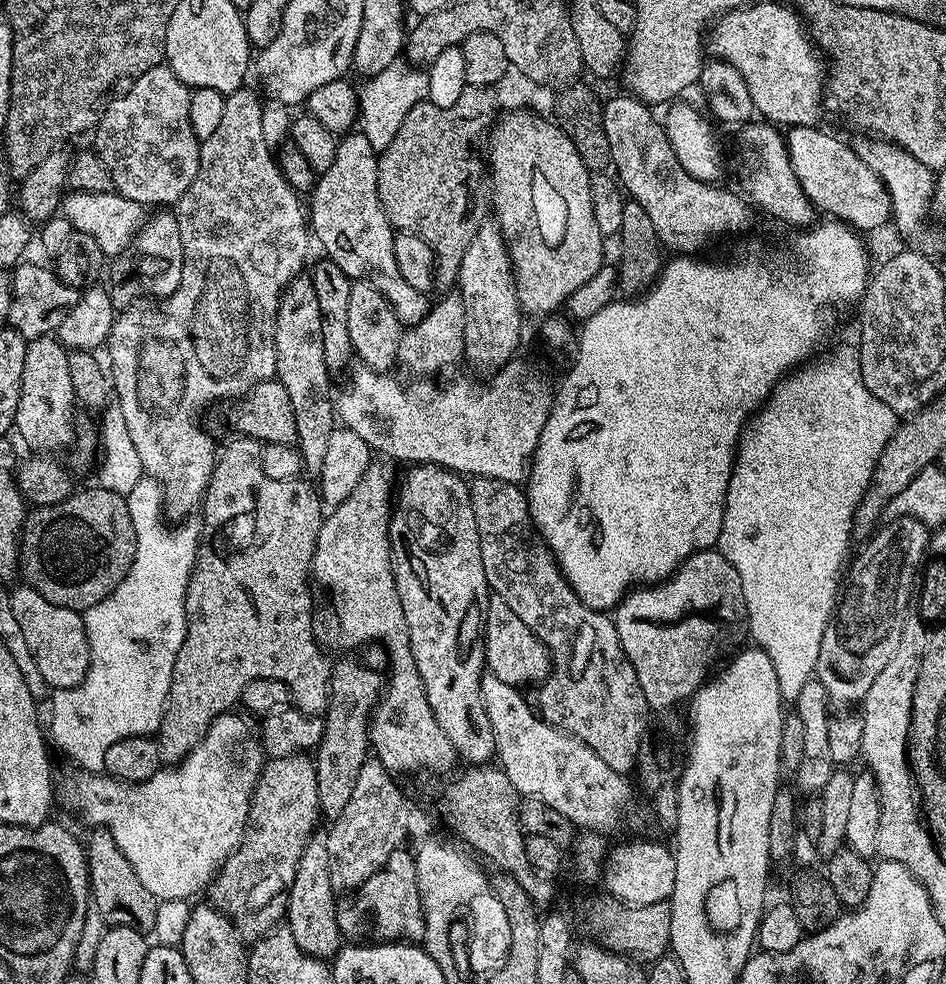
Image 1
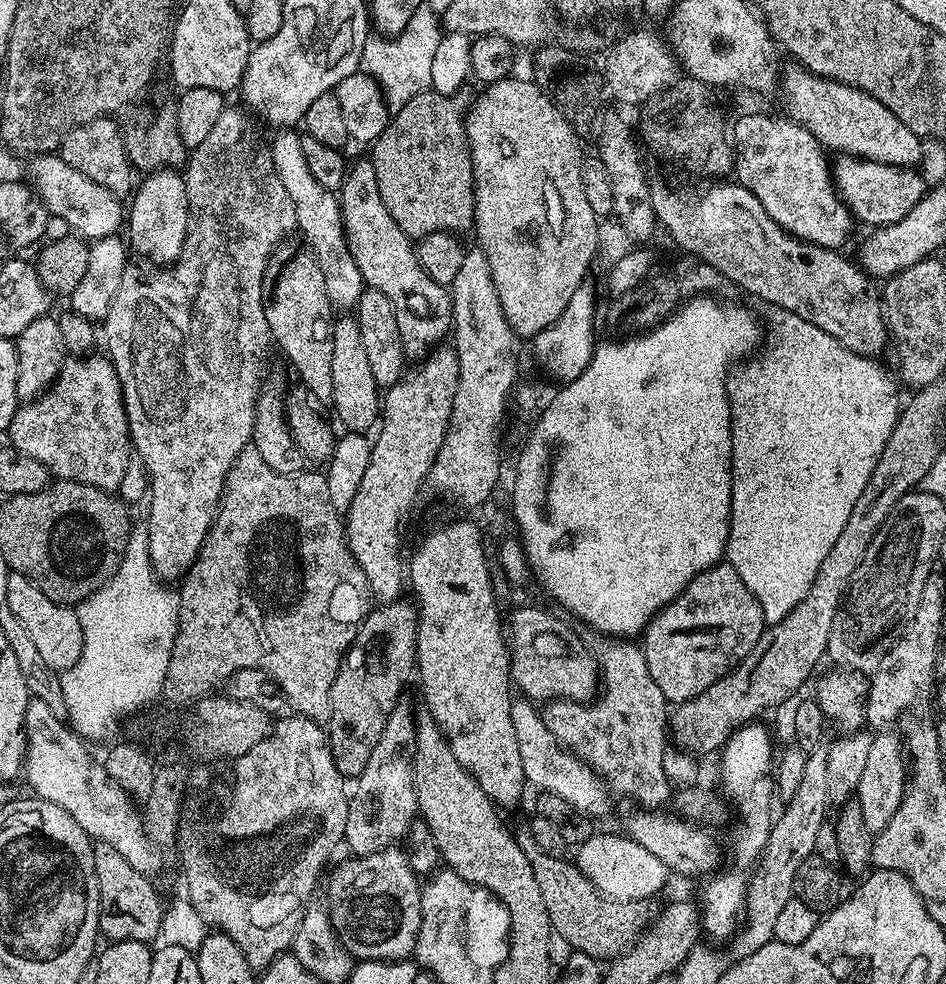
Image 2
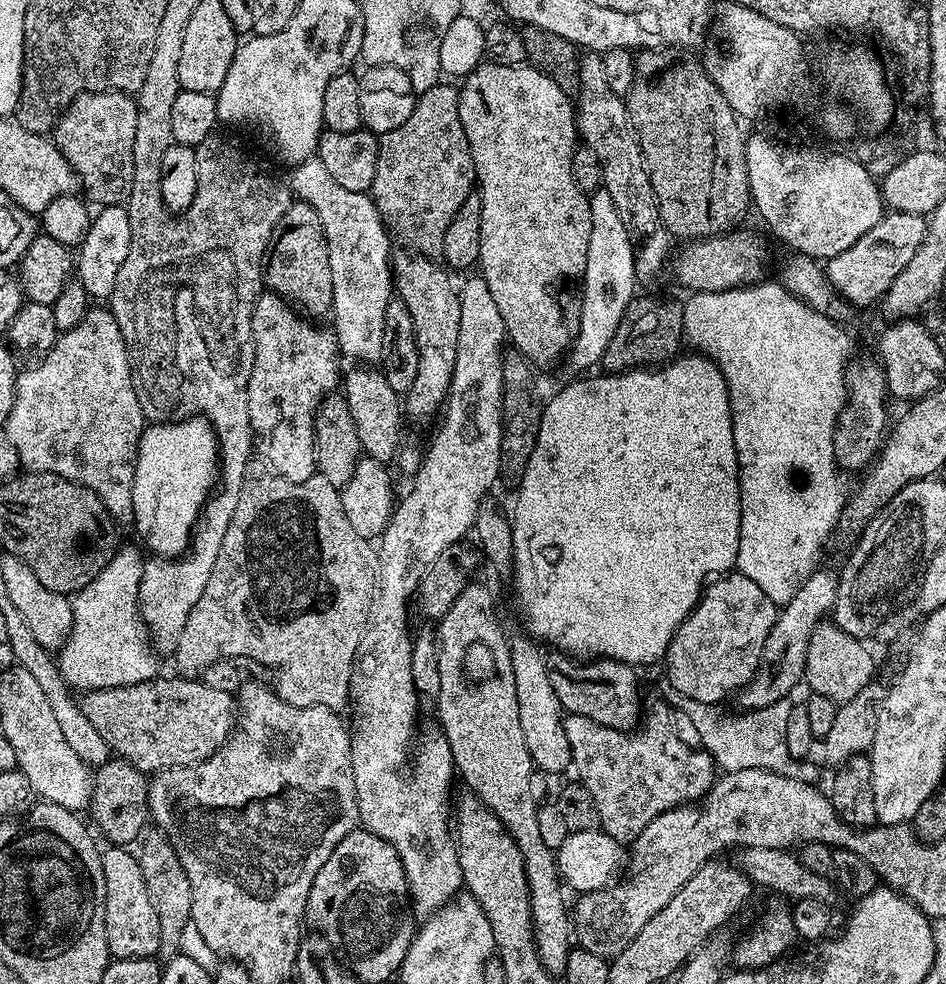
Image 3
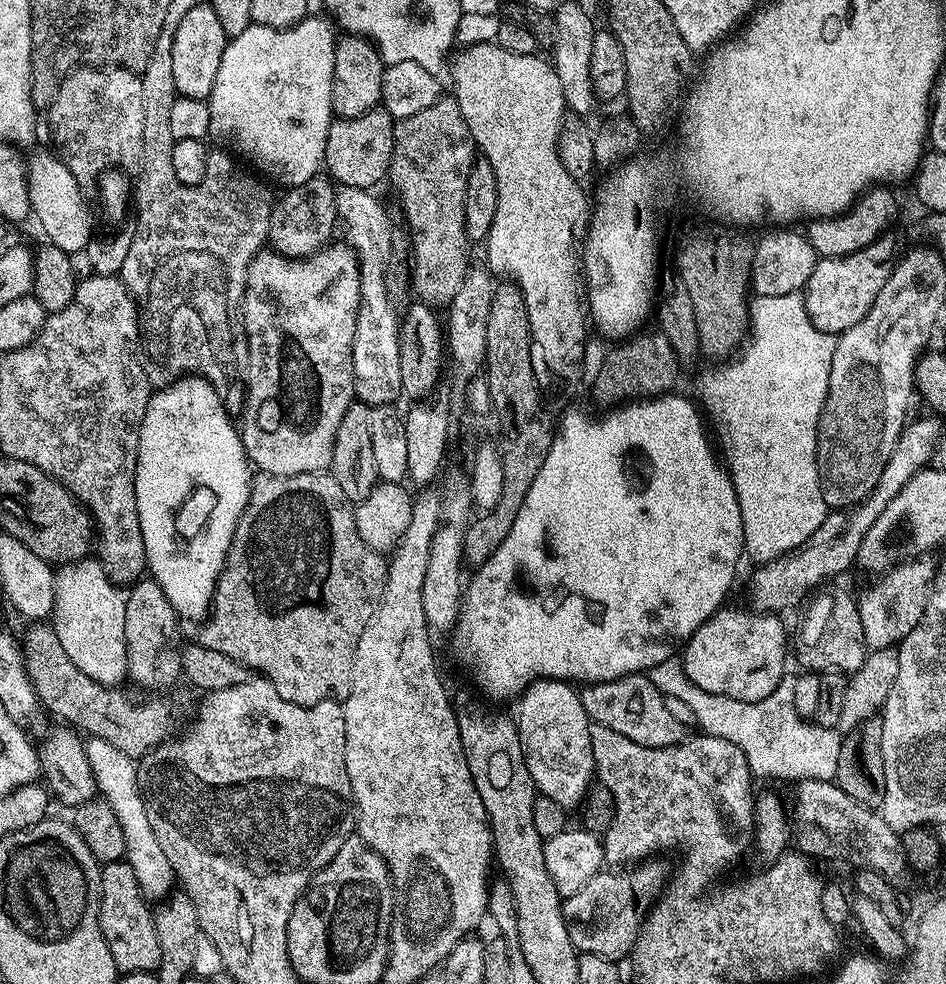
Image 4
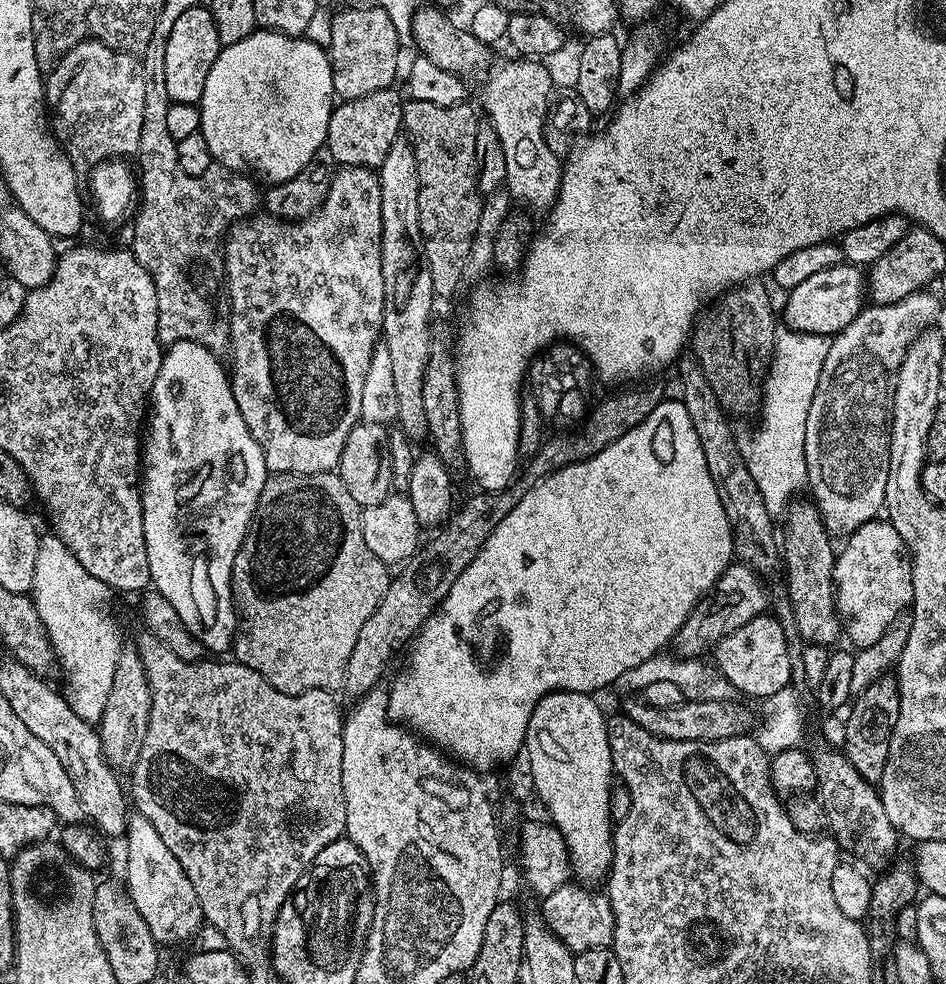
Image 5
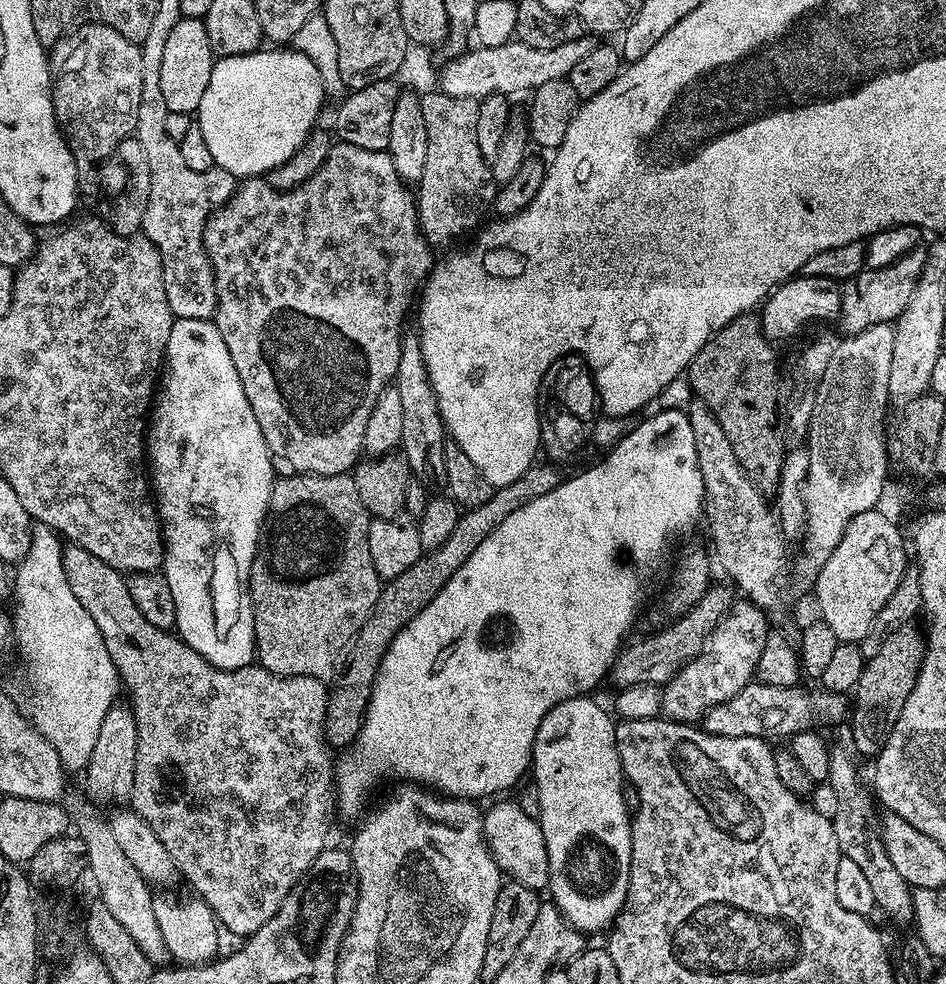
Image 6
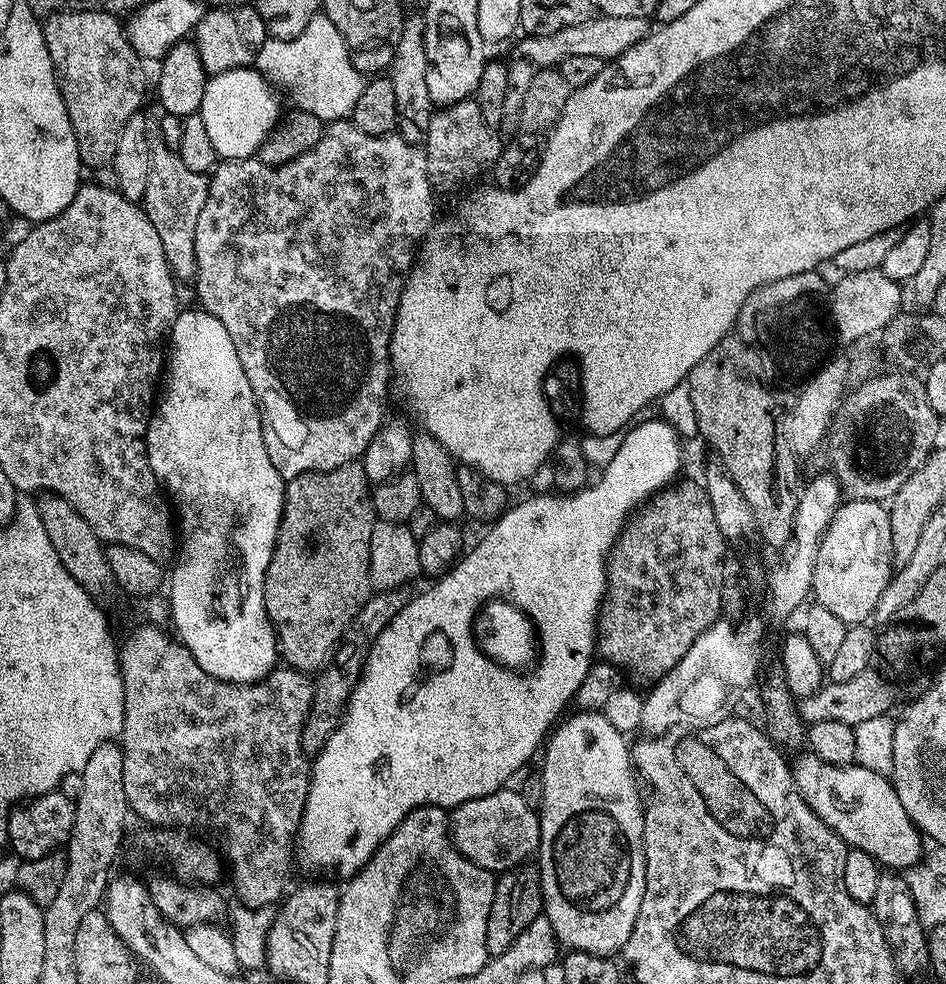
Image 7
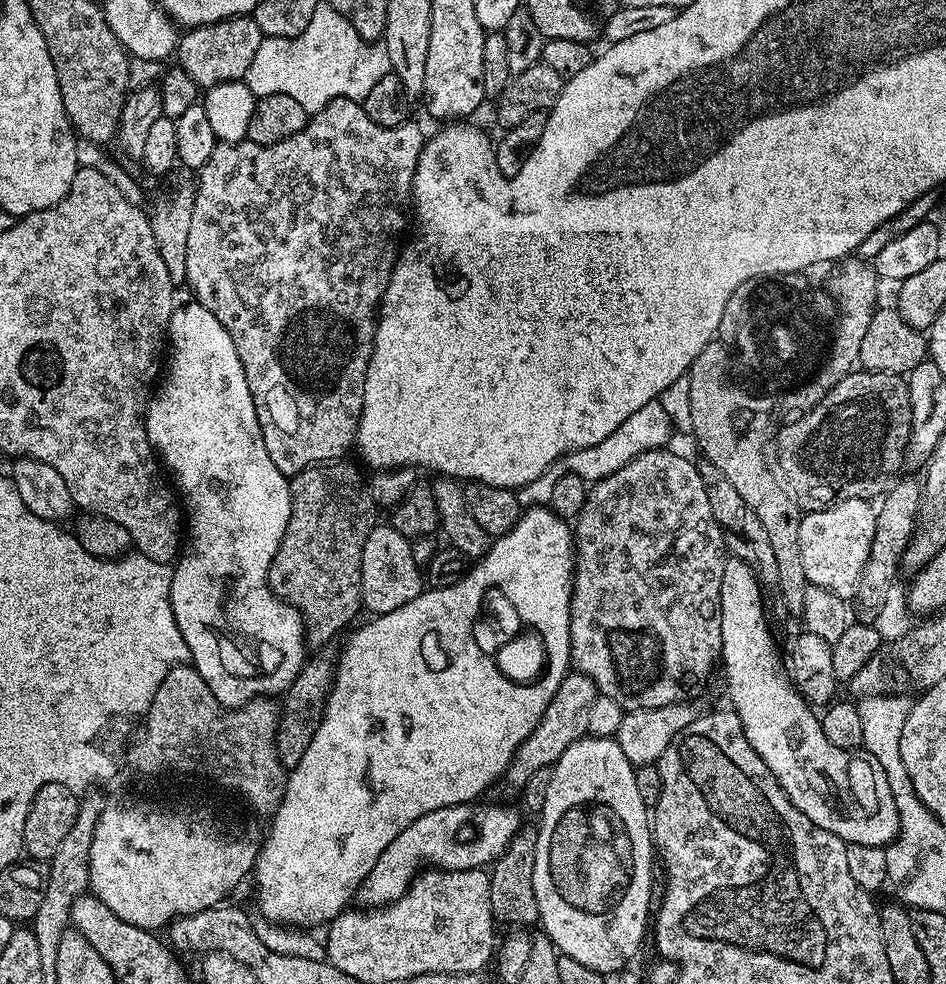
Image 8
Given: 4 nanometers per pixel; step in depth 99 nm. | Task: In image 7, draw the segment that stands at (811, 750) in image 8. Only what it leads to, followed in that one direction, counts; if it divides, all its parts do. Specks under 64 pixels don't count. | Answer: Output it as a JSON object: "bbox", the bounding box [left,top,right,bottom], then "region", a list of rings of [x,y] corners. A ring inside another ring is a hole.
{"bbox":[791,754,922,870],"region":[[[811,754],[803,755],[791,765],[794,782],[810,810],[841,836],[848,848],[870,854],[888,870],[907,870],[921,863],[922,833],[902,810],[902,802],[898,802],[898,794],[885,773],[866,770],[855,762],[831,764]]]}

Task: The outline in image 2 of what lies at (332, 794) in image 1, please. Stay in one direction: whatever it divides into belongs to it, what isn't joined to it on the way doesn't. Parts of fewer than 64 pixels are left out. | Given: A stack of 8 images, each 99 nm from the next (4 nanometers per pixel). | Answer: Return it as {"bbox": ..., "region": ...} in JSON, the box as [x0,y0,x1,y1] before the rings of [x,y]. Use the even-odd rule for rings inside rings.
{"bbox":[326,598,418,778],"region":[[[401,598],[391,602],[384,602],[376,606],[380,608],[373,607],[369,611],[368,616],[360,623],[359,628],[356,629],[354,642],[348,647],[348,651],[344,653],[344,660],[340,663],[340,669],[334,678],[334,686],[330,686],[330,718],[326,722],[328,745],[332,751],[334,766],[340,771],[341,776],[345,778],[358,778],[362,774],[362,770],[366,770],[366,762],[370,762],[370,754],[374,750],[374,746],[378,746],[378,738],[382,738],[382,730],[386,730],[386,722],[390,718],[394,706],[401,703],[402,696],[400,696],[400,691],[403,690],[404,683],[408,680],[408,675],[411,672],[413,675],[416,662],[416,617],[418,615],[418,608],[411,599],[408,599],[409,601],[407,599]]]}

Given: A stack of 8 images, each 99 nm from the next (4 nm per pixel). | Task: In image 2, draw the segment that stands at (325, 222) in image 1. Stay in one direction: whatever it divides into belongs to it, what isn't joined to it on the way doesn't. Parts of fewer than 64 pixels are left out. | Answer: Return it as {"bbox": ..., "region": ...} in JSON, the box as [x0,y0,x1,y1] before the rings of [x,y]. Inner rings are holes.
{"bbox":[338,158,452,353],"region":[[[364,158],[345,171],[338,199],[340,213],[344,215],[348,253],[354,258],[365,285],[371,291],[381,292],[390,298],[398,318],[398,334],[405,353],[427,353],[433,346],[439,345],[443,341],[440,339],[447,332],[449,335],[452,328],[452,293],[422,270],[413,241],[408,241],[409,233],[382,202],[371,159]]]}

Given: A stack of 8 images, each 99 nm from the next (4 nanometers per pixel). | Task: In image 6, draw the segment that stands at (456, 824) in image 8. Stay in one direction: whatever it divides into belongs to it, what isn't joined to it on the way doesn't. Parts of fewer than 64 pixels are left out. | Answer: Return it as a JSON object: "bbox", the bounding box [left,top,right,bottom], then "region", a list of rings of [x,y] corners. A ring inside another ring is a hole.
{"bbox":[483,798,550,890],"region":[[[500,798],[489,812],[483,813],[484,841],[492,852],[494,862],[501,873],[513,881],[525,884],[533,890],[547,889],[550,862],[546,858],[546,838],[542,838],[542,830],[537,817],[526,814],[522,806],[515,800]]]}

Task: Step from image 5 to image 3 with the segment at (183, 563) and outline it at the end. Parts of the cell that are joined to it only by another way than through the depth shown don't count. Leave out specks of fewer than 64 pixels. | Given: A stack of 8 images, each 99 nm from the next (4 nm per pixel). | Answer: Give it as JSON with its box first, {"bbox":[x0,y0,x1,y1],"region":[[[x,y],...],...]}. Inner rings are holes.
{"bbox":[134,416,218,558],"region":[[[190,416],[187,420],[174,420],[167,424],[149,423],[144,433],[140,436],[140,445],[136,451],[136,469],[134,470],[134,529],[144,539],[143,547],[152,551],[151,555],[156,558],[179,558],[188,551],[194,529],[204,511],[204,503],[208,501],[210,493],[218,480],[218,445],[216,443],[216,432],[207,420],[199,416]]]}

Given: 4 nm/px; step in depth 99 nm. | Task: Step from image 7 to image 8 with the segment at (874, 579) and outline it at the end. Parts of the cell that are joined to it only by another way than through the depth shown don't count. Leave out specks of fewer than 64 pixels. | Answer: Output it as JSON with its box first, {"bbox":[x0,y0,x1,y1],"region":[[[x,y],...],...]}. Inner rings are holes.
{"bbox":[799,498,877,598],"region":[[[850,498],[801,515],[799,545],[802,546],[802,566],[809,584],[822,586],[822,590],[830,590],[845,598],[855,597],[866,558],[870,558],[876,514],[877,509],[869,501]]]}

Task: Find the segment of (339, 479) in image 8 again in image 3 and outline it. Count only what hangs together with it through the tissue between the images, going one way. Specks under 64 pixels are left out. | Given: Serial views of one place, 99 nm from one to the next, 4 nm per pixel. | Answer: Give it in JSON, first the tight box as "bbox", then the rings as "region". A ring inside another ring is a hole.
{"bbox":[174,470,378,710],"region":[[[263,470],[264,472],[249,471],[244,478],[244,484],[240,488],[238,494],[238,506],[234,506],[234,518],[230,518],[230,526],[226,526],[226,538],[222,538],[222,546],[218,550],[218,558],[214,562],[214,570],[210,574],[210,582],[206,582],[206,590],[202,590],[202,598],[198,598],[198,602],[194,602],[194,610],[190,610],[190,618],[186,618],[186,626],[182,626],[182,634],[176,643],[176,651],[174,659],[176,659],[176,668],[181,677],[196,678],[206,671],[206,669],[219,660],[233,660],[241,656],[242,658],[254,658],[254,662],[263,664],[265,669],[276,671],[276,684],[274,683],[274,691],[277,696],[282,697],[286,702],[290,702],[294,706],[302,706],[303,708],[313,708],[314,706],[322,706],[323,708],[331,708],[333,710],[341,710],[340,708],[349,707],[350,693],[352,692],[352,670],[356,666],[356,654],[360,650],[360,640],[364,636],[364,630],[368,627],[368,621],[372,614],[372,599],[375,598],[378,591],[378,552],[369,541],[363,540],[354,530],[354,526],[350,526],[349,520],[346,518],[346,510],[342,510],[342,502],[340,501],[341,489],[335,488],[330,482],[326,482],[326,478],[322,478],[319,474],[306,478],[306,482],[290,482],[286,478],[282,478],[277,472],[271,470]]]}

